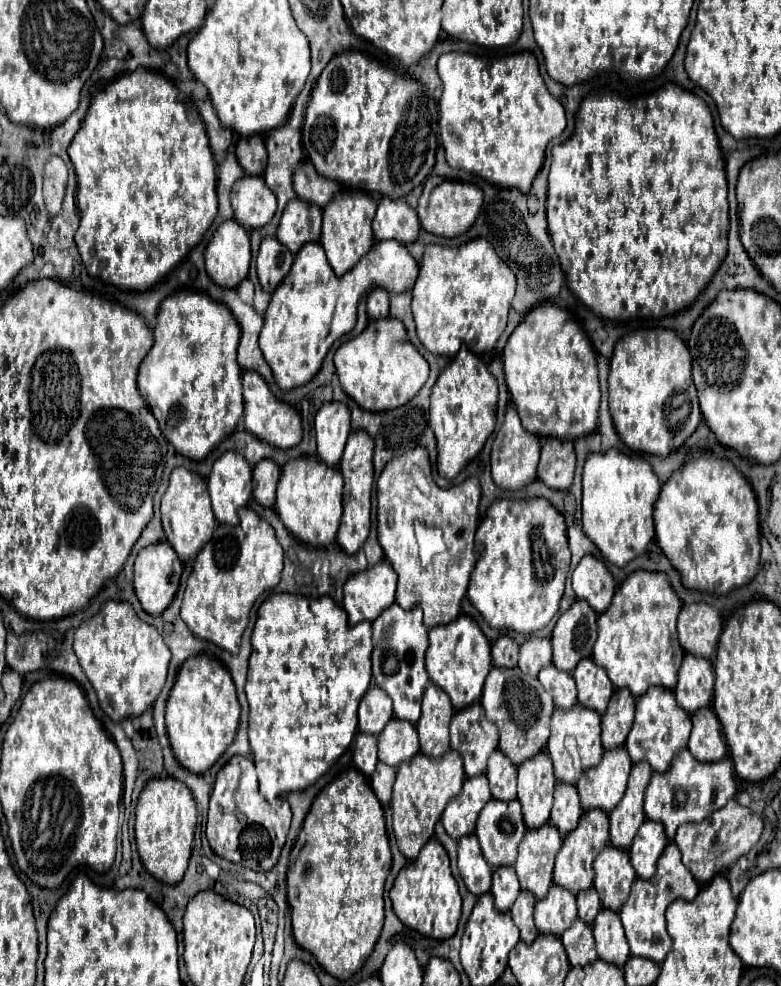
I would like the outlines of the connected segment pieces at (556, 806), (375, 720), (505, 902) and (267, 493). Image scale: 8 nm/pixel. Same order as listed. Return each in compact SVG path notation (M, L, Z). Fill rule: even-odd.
M557 783L555 801L551 809L551 823L555 823L555 827L559 827L563 835L567 835L577 827L581 815L583 815L583 809L581 809L575 785Z
M377 685L369 687L369 691L359 703L359 731L379 735L379 731L383 731L391 717L393 717L391 697L387 697L387 693Z
M495 867L493 869L493 885L491 893L499 911L509 911L511 903L517 899L521 887L513 867Z
M261 459L253 469L253 497L263 507L273 507L281 467L271 459Z

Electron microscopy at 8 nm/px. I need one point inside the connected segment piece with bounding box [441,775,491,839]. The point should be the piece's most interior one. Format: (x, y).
(459, 816)

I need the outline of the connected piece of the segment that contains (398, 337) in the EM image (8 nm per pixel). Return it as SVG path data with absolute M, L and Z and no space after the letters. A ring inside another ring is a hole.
M385 317L369 321L365 331L335 351L335 373L343 391L363 409L379 413L401 407L421 391L429 377L429 363L409 341L405 325L399 319Z

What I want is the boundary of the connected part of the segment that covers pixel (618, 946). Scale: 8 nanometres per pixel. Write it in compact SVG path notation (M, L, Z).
M601 909L599 915L595 917L593 933L595 933L599 957L607 963L615 963L623 967L623 963L629 959L629 947L619 915L615 911Z

